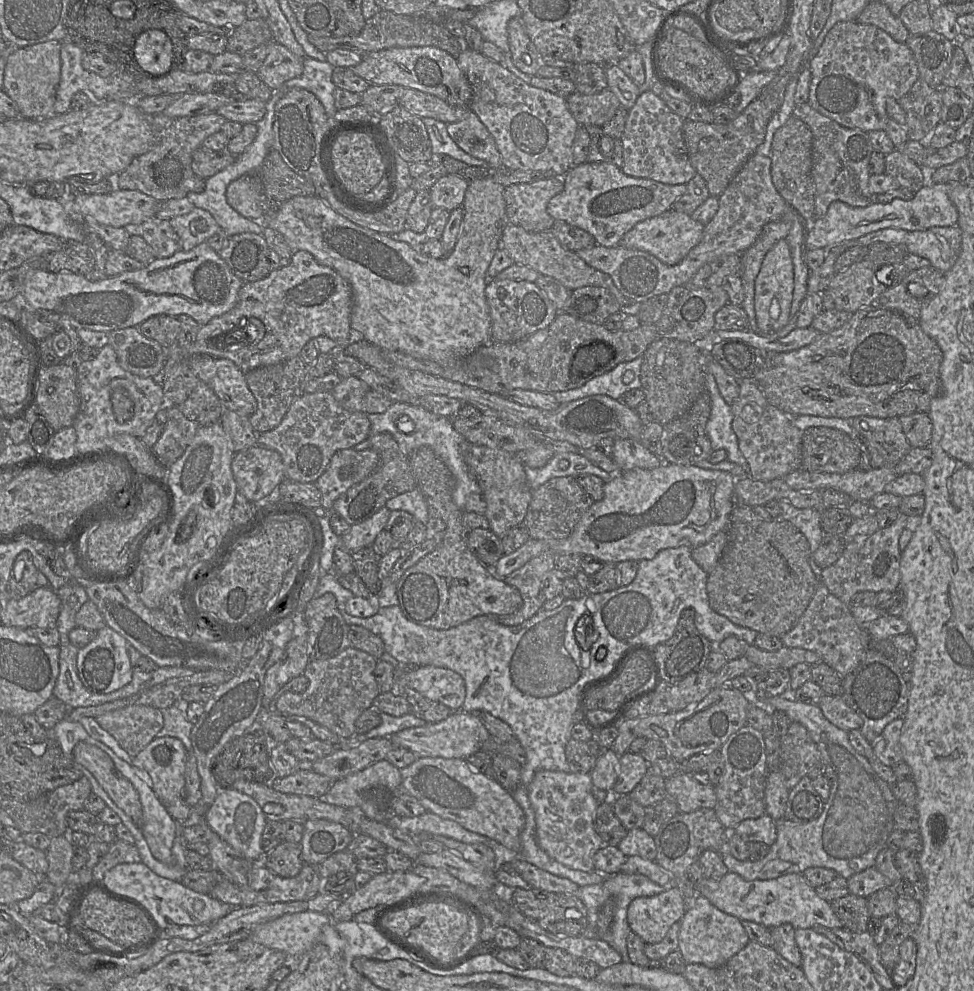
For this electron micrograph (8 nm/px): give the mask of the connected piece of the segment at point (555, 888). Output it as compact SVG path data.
M522 859L513 860L511 866L532 889L568 895L575 895L579 889L579 886L574 882L539 869Z

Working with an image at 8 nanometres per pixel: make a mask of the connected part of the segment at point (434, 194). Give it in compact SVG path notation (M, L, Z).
M447 174L438 179L429 189L433 208L449 212L461 207L469 182L460 176Z

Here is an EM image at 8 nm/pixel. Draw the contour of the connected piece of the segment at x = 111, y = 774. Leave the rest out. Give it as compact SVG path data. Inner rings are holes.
M79 742L73 749L73 759L92 774L110 799L139 826L142 819L139 795L109 756L93 745Z

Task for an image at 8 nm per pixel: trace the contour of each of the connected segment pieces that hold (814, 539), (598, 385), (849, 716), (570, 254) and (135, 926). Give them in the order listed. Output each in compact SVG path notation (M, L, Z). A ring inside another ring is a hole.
M785 500L778 501L778 503L781 508L780 518L790 522L807 538L811 552L809 564L815 576L820 581L823 569L816 564L813 554L820 546L825 534L821 527L822 513L812 508L796 508Z
M639 356L630 362L619 363L609 372L594 377L580 388L553 394L560 404L570 403L592 395L606 395L615 400L621 400L626 392L641 388L640 370L642 360L643 356ZM627 370L634 373L634 379L629 384L625 384L623 381L623 375Z
M825 694L818 706L829 722L846 732L862 727L861 717L846 704L842 696Z
M507 224L499 248L503 248L514 263L530 267L544 276L553 277L571 291L584 286L597 286L607 289L621 306L631 302L616 287L610 275L589 266L575 252L565 249L551 231L528 232L522 227Z
M93 890L79 900L72 922L83 931L96 931L122 948L147 941L153 934L153 927L145 914L136 906L117 901L100 890Z

